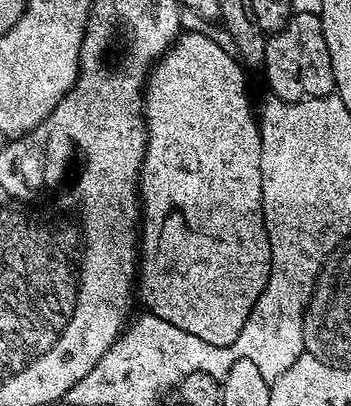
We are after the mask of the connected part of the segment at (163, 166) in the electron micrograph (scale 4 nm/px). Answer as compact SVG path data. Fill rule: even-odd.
M184 30L162 59L147 76L147 86L143 96L143 113L147 120L147 152L143 167L139 171L139 198L141 200L141 250L137 260L137 299L144 303L146 314L169 321L174 330L184 336L192 335L192 340L209 347L228 347L241 337L245 321L257 305L257 297L265 289L271 272L271 250L269 237L263 220L263 198L261 197L261 137L256 112L251 112L251 99L247 96L247 79L240 60L230 50L227 51L215 39L202 35L199 31Z

